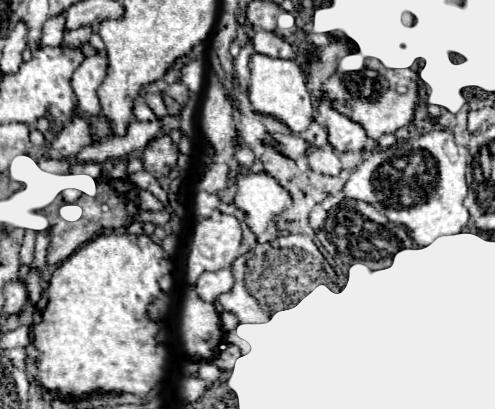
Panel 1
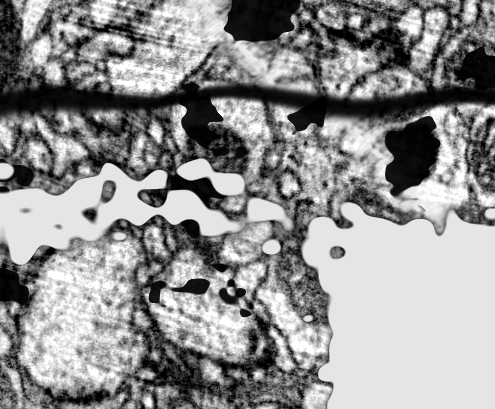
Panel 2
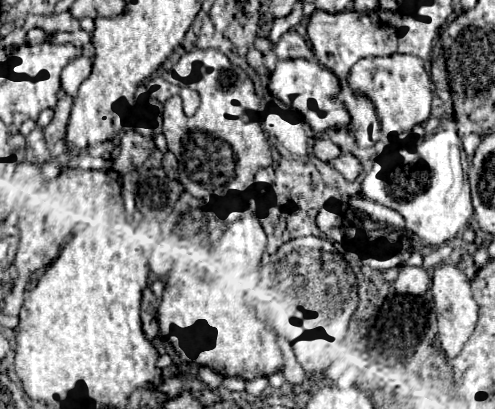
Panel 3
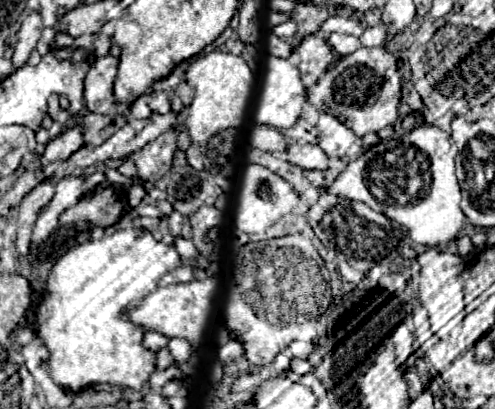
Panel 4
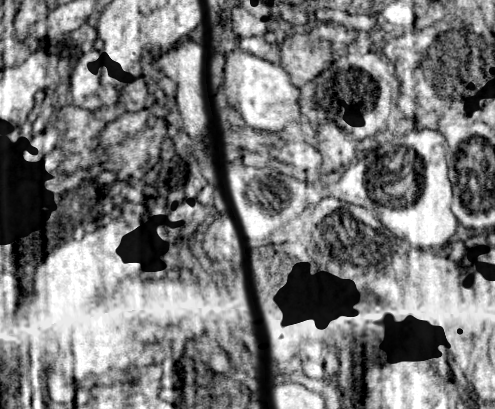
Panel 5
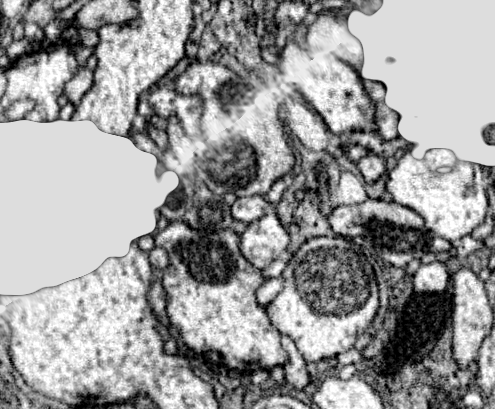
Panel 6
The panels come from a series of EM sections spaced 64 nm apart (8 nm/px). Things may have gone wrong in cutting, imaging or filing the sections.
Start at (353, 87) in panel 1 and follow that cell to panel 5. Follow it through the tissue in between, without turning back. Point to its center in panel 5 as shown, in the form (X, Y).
(354, 95)

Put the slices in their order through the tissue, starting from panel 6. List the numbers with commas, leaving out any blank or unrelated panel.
6, 3, 2, 1, 4, 5

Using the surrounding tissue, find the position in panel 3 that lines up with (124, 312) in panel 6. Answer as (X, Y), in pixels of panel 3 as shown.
(123, 322)

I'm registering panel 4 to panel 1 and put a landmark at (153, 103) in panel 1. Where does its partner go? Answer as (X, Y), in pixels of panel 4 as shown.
(160, 104)

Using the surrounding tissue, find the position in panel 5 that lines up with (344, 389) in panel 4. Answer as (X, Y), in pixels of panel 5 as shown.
(363, 393)

